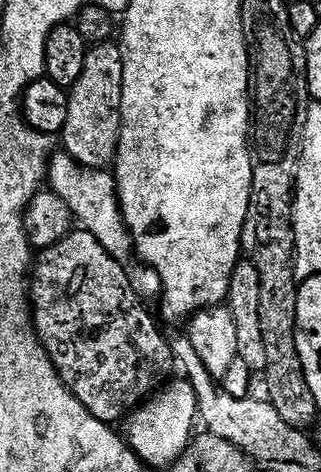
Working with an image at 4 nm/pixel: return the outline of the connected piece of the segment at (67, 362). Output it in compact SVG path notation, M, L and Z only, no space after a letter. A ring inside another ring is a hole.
M83 229L73 230L72 234L68 235L61 243L47 248L41 255L44 256L41 259L39 256L35 260L34 270L30 275L30 303L34 308L34 322L36 333L40 336L40 344L56 367L56 372L60 374L61 381L70 389L72 396L98 421L109 425L116 425L116 422L119 424L121 421L127 420L128 416L141 403L145 402L153 393L159 392L161 386L173 378L177 365L176 358L172 356L172 344L167 338L164 340L159 325L152 320L151 313L144 308L147 307L145 300L141 299L138 292L130 285L130 277L125 264L114 261L114 257L110 257L110 253L106 253L106 249L102 249L102 245L98 245L98 241L94 241L94 237L88 231Z

